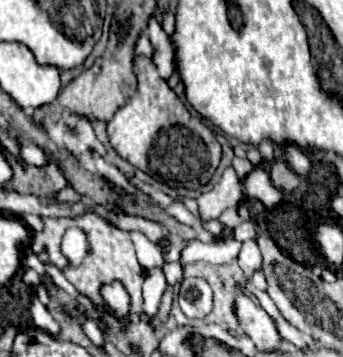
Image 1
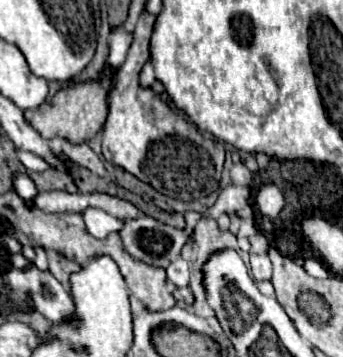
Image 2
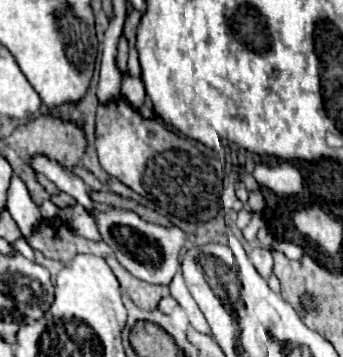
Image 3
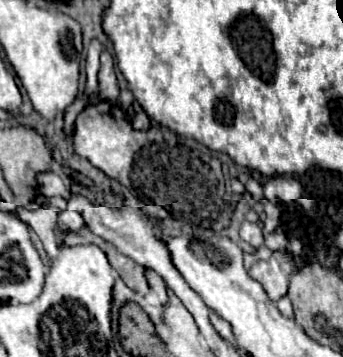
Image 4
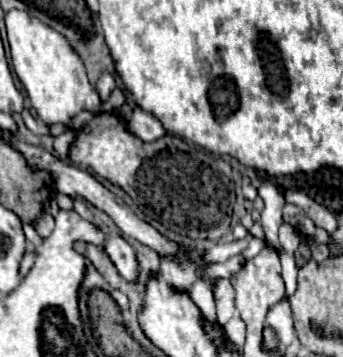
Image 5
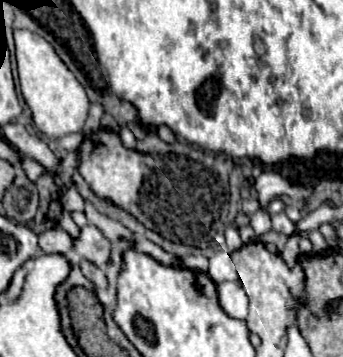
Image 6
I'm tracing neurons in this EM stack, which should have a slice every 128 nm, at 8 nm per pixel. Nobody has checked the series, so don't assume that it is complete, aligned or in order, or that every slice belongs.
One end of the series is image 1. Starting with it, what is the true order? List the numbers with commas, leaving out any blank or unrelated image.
1, 2, 3, 4, 5, 6

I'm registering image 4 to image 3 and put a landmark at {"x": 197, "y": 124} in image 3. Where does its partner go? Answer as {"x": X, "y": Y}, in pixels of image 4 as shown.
{"x": 188, "y": 113}

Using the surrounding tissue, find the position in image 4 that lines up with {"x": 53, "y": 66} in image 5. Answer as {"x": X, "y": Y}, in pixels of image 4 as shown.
{"x": 45, "y": 65}

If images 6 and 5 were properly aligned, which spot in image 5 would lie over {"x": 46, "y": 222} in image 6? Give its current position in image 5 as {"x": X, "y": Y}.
{"x": 41, "y": 215}

